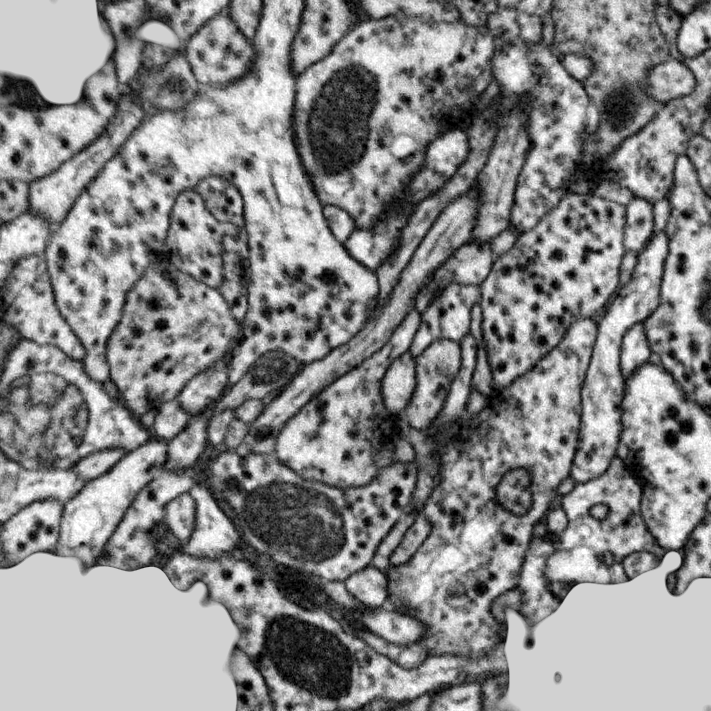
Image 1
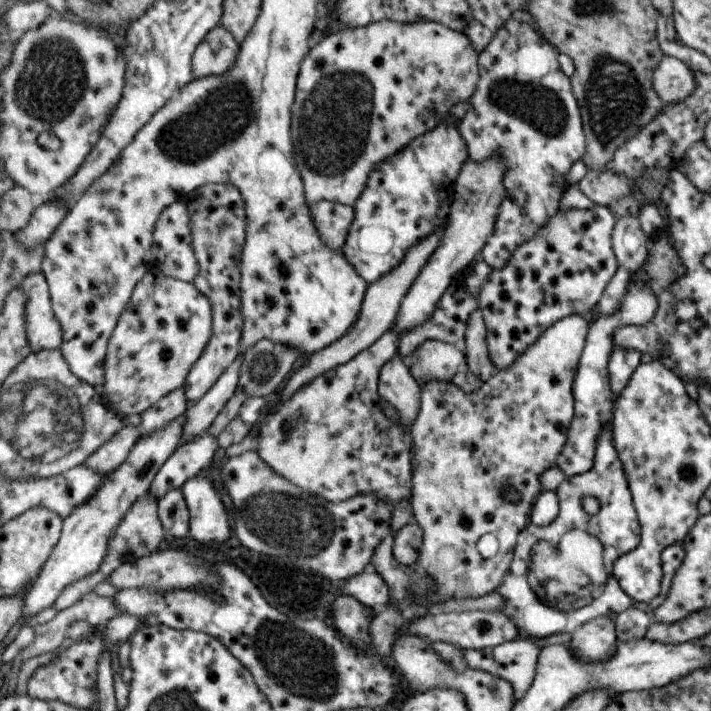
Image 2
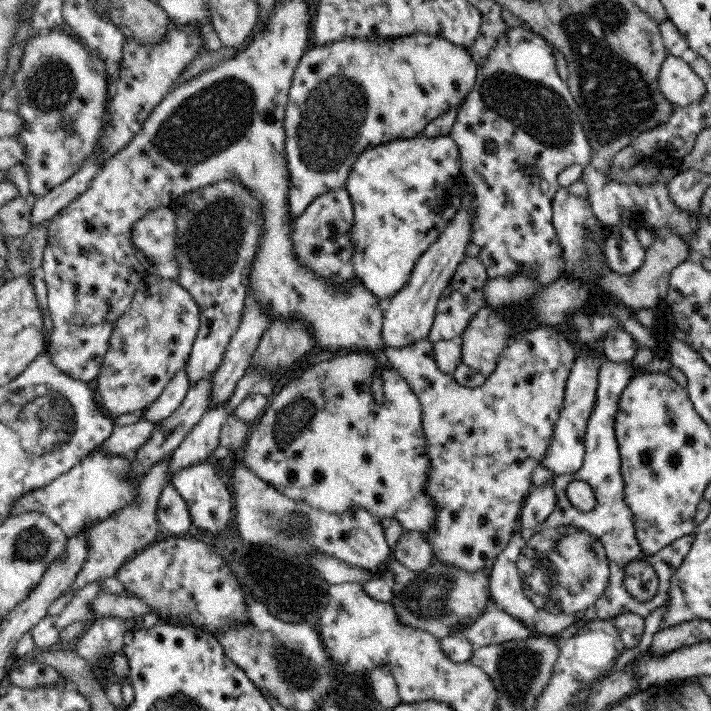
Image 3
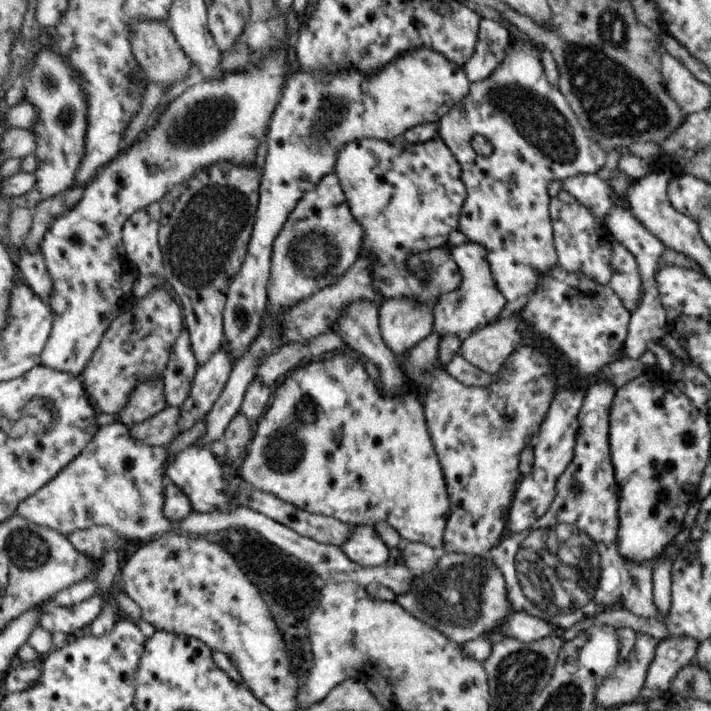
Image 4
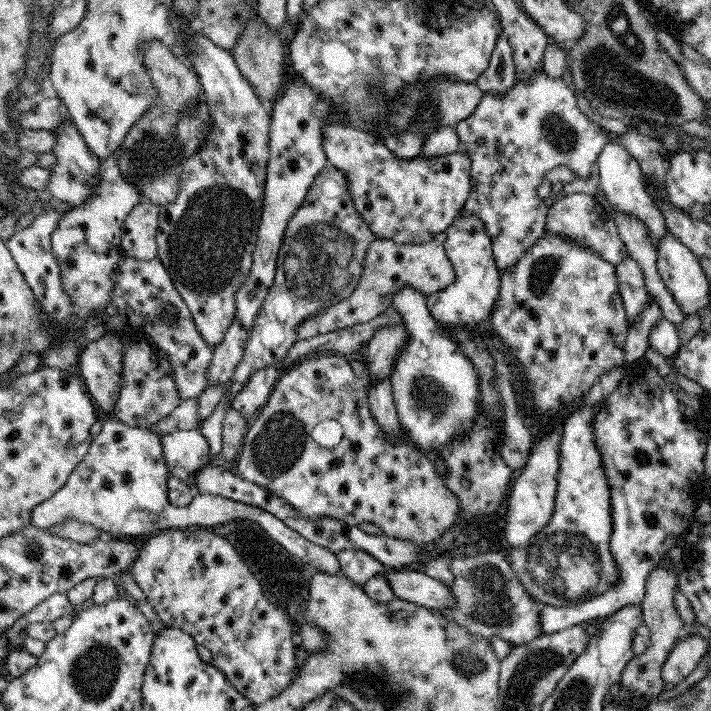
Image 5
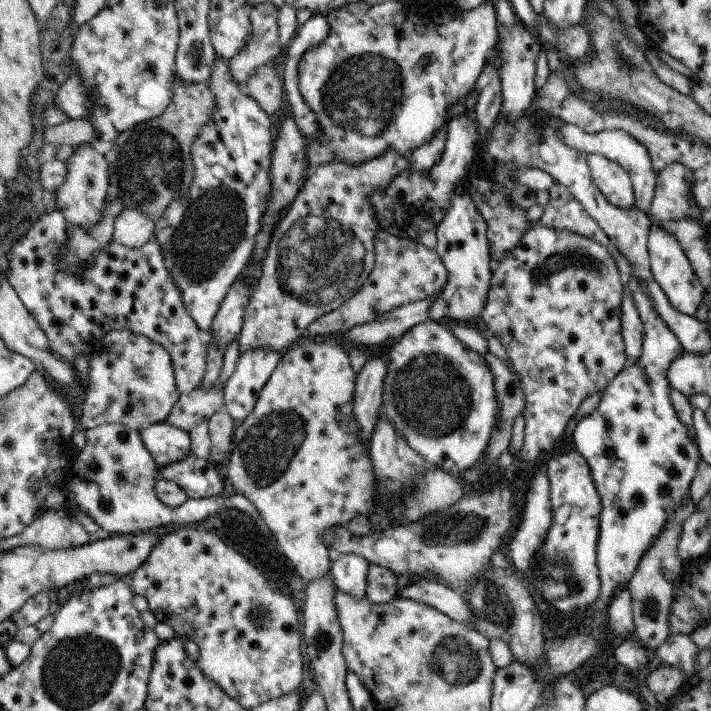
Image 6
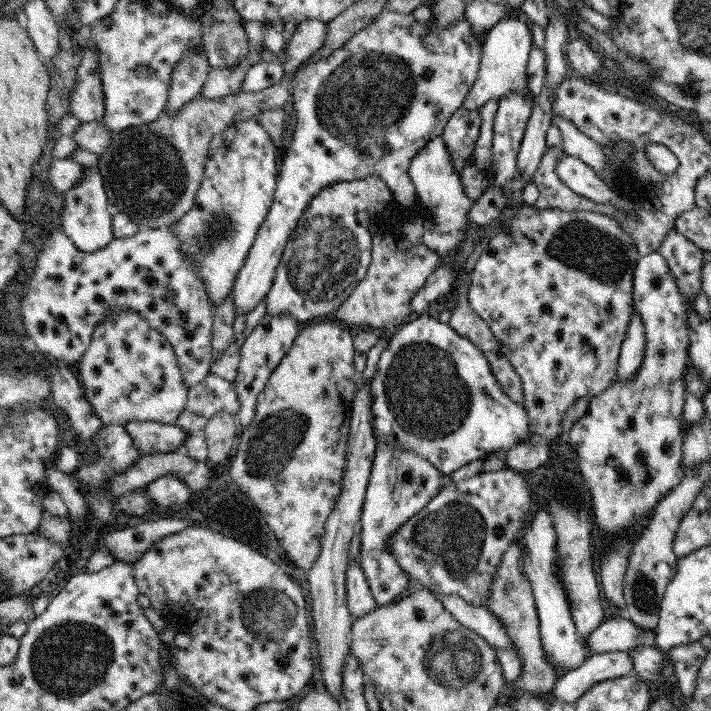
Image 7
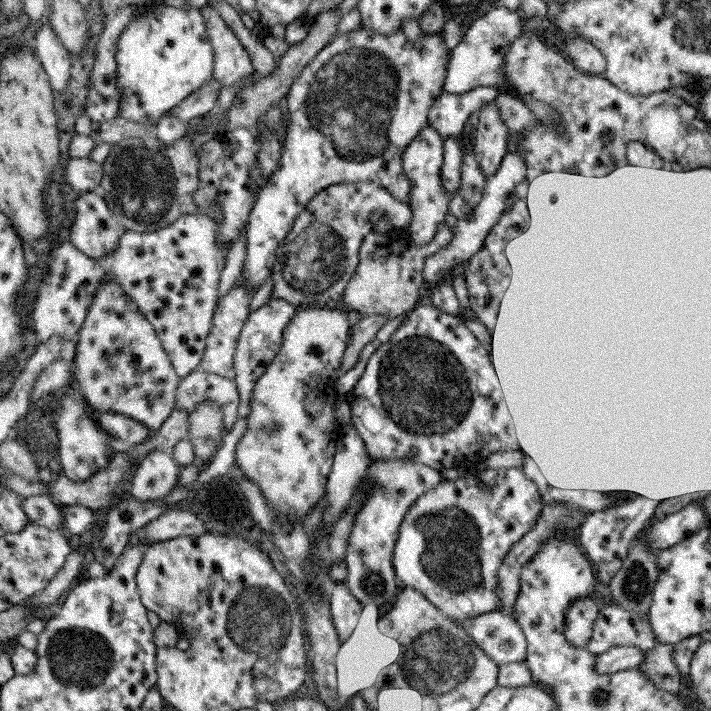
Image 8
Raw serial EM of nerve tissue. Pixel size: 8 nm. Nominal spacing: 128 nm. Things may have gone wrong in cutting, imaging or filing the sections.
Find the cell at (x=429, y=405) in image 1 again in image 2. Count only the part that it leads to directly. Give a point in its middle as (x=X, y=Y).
(x=434, y=361)

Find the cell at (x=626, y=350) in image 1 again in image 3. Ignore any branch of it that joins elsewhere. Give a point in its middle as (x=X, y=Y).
(x=572, y=569)

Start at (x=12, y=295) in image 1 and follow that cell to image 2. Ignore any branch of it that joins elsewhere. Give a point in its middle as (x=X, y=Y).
(x=45, y=332)

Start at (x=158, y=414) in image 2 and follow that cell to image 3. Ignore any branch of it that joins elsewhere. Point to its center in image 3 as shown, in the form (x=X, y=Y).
(x=179, y=390)

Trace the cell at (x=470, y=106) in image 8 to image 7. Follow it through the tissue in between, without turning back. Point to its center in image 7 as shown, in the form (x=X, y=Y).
(x=461, y=133)

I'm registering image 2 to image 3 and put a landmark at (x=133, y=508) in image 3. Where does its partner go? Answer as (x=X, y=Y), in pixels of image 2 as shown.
(x=133, y=508)

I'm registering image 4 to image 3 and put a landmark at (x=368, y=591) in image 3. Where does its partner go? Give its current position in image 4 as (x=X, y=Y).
(x=369, y=590)

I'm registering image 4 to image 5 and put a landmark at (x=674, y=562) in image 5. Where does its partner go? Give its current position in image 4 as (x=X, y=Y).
(x=663, y=567)

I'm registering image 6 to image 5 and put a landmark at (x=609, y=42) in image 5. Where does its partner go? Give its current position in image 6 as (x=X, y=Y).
(x=606, y=53)

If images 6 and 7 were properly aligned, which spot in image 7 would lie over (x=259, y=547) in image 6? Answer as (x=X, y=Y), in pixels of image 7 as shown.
(x=266, y=544)

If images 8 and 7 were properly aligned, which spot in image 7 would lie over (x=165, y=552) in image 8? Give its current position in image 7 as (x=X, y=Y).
(x=169, y=550)

